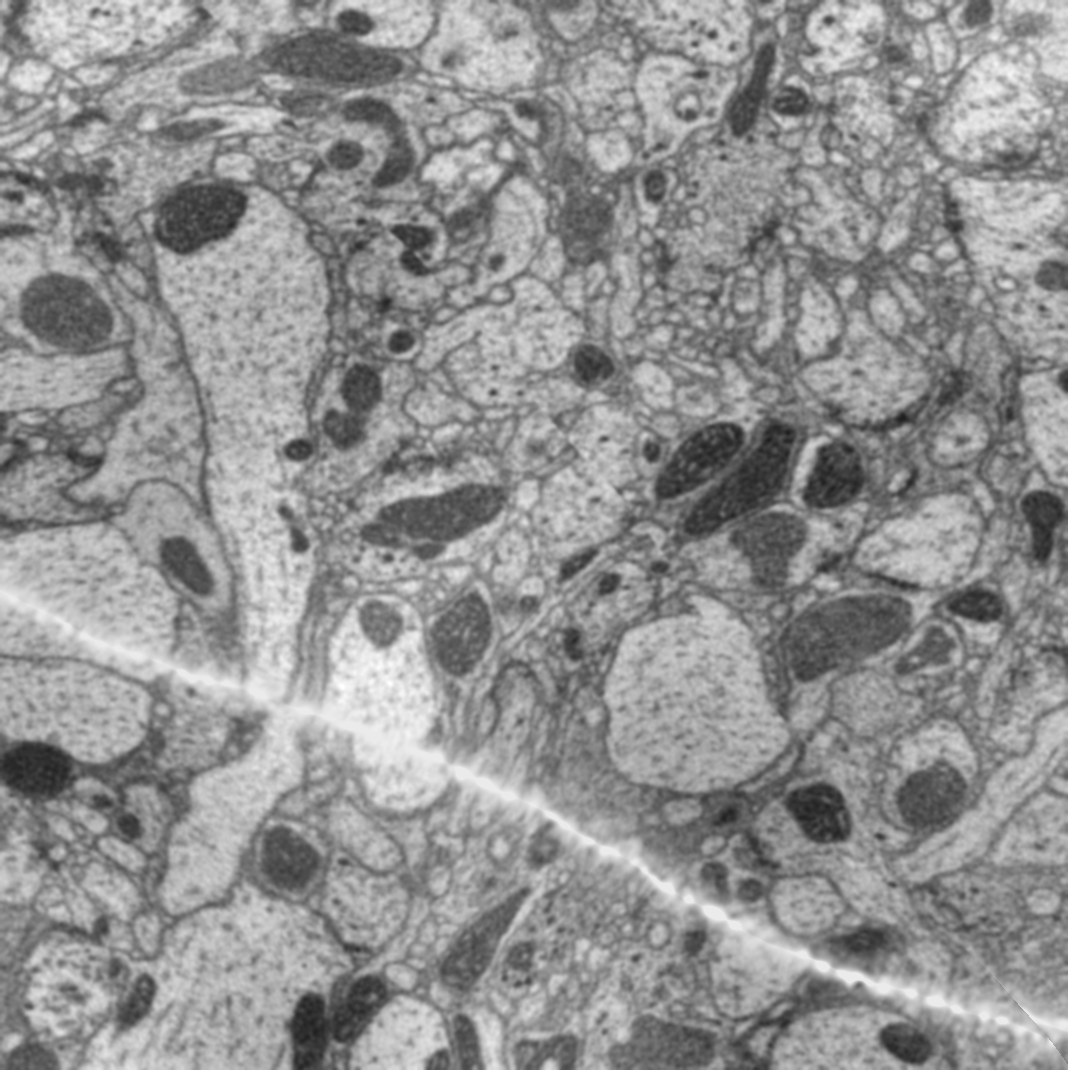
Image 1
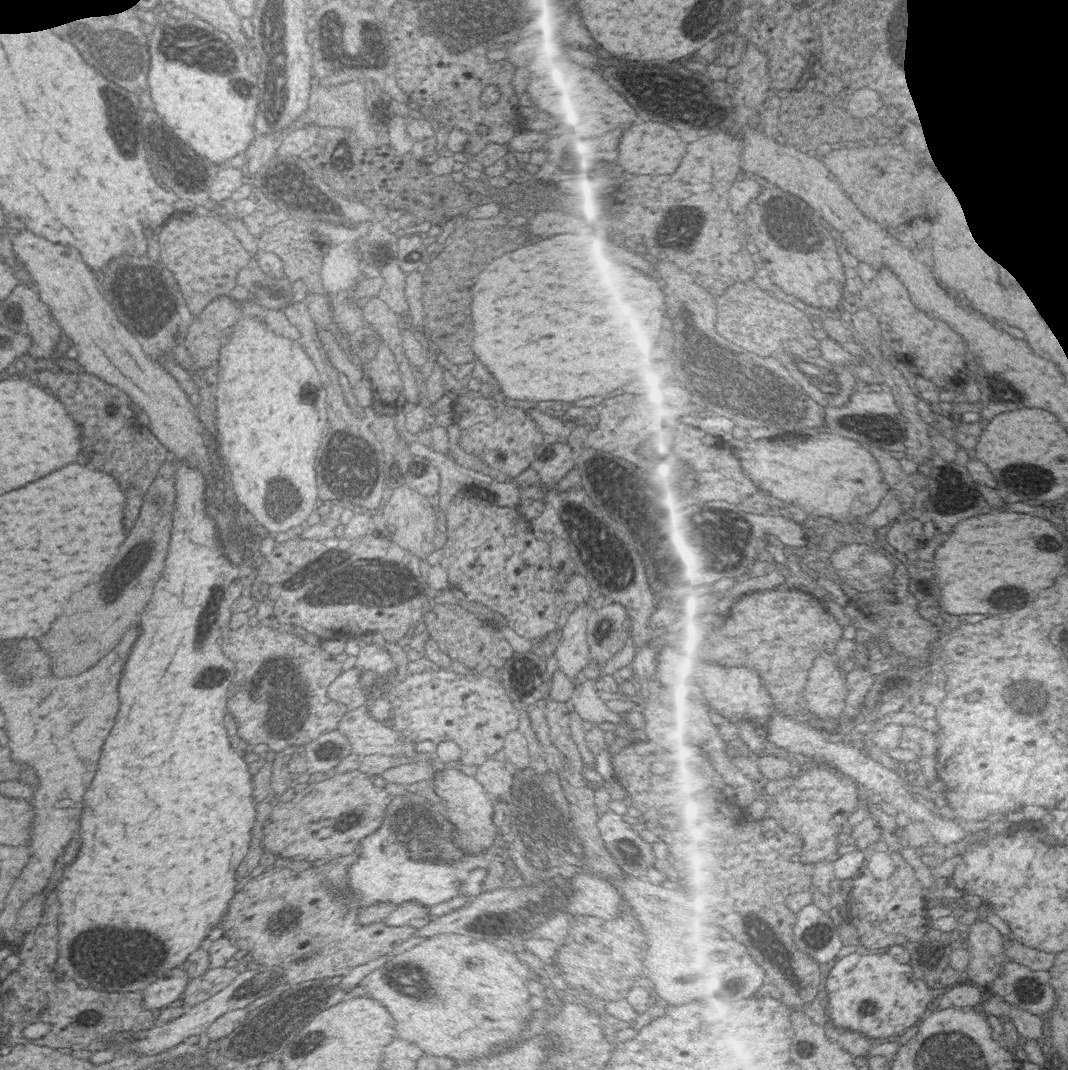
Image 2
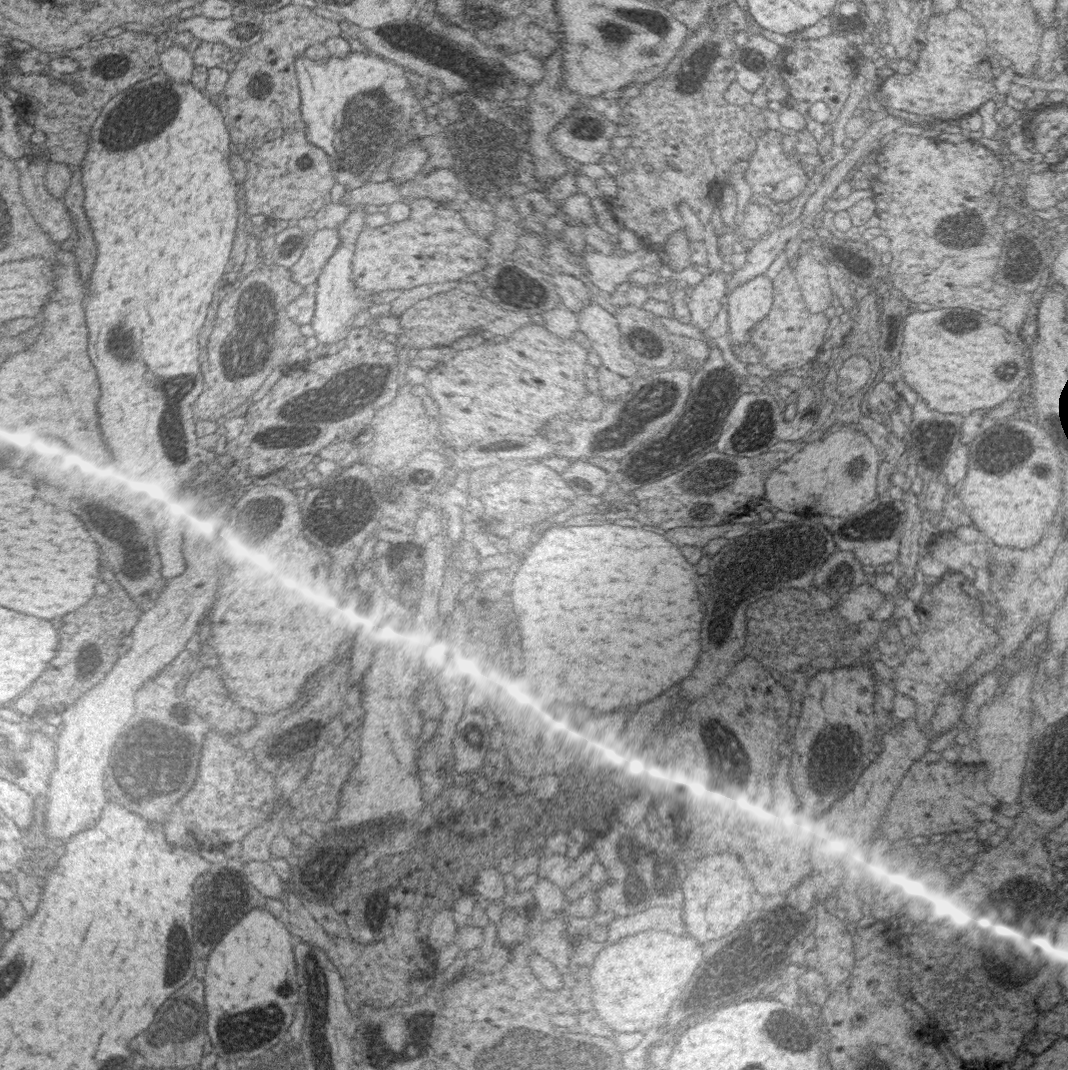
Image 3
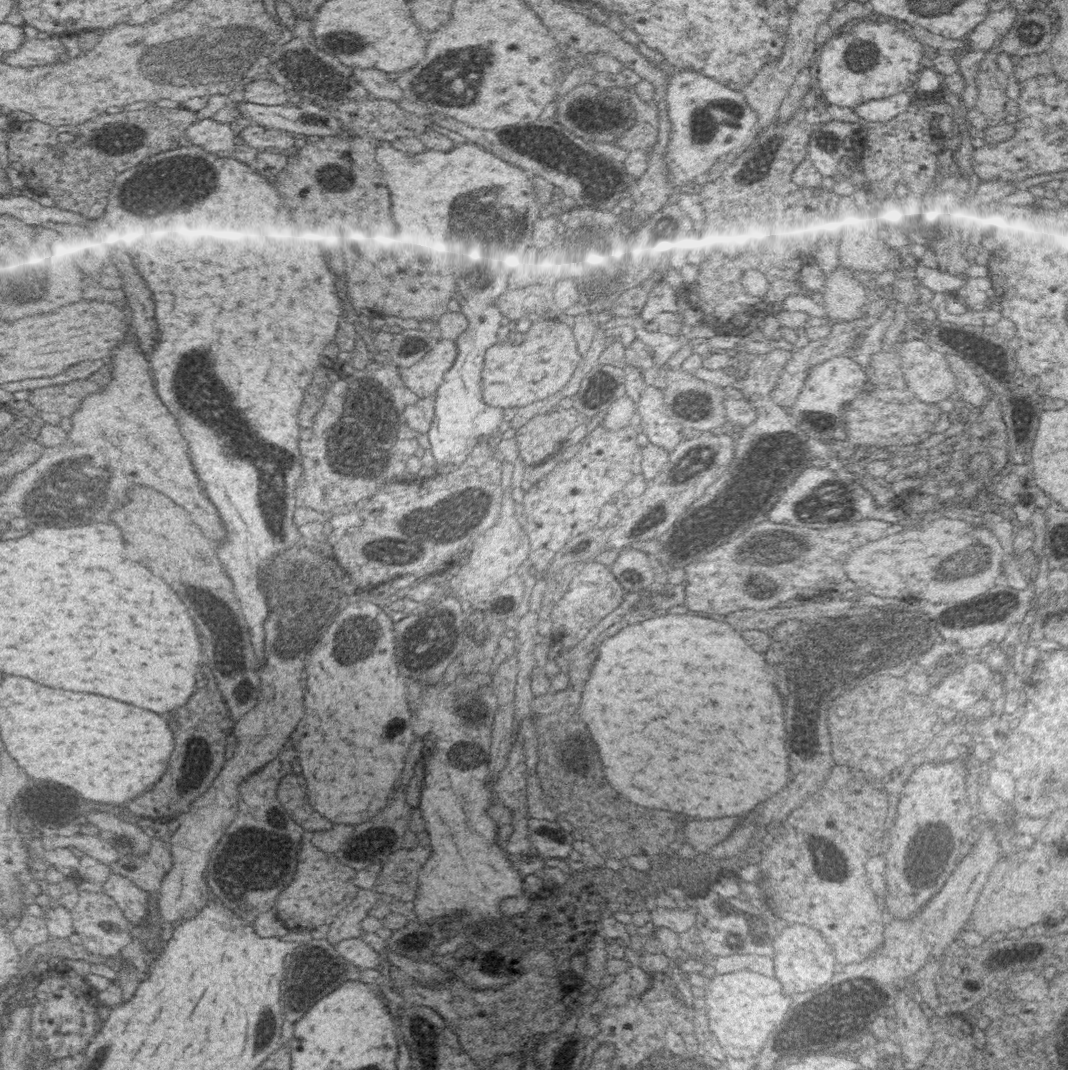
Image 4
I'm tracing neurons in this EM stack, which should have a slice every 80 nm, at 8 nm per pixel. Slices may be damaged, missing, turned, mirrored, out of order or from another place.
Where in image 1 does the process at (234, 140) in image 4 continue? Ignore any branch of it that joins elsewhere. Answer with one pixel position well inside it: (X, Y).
(237, 166)

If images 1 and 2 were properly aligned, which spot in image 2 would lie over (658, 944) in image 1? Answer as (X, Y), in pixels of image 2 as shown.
(484, 124)

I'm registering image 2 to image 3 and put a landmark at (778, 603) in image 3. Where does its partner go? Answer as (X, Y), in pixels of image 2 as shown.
(745, 339)

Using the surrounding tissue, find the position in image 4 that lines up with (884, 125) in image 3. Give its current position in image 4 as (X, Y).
(979, 196)

